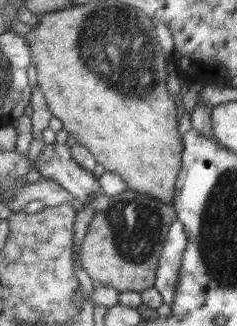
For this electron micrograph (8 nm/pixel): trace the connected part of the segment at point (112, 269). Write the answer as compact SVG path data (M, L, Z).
M132 190L110 198L108 208L95 211L86 231L80 263L94 282L111 286L119 292L142 292L155 283L159 257L167 232L177 214L170 204Z

